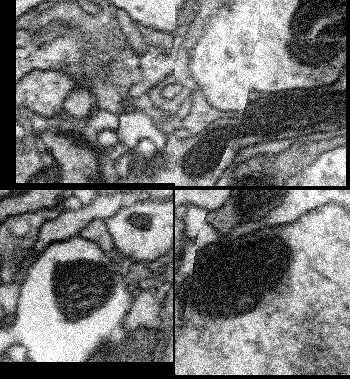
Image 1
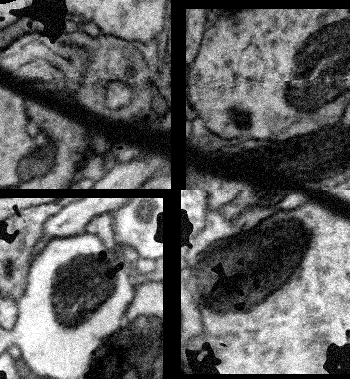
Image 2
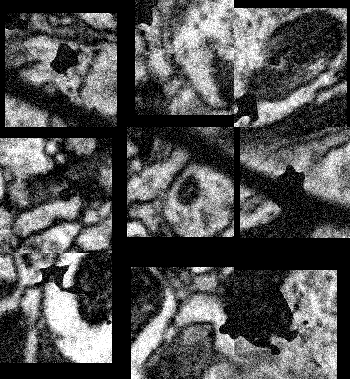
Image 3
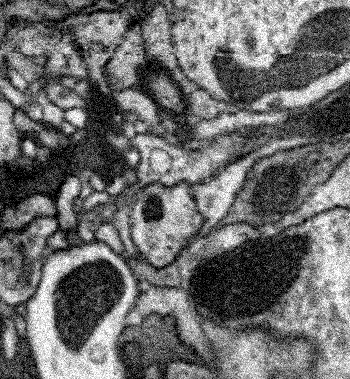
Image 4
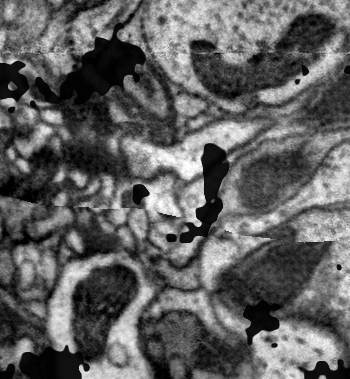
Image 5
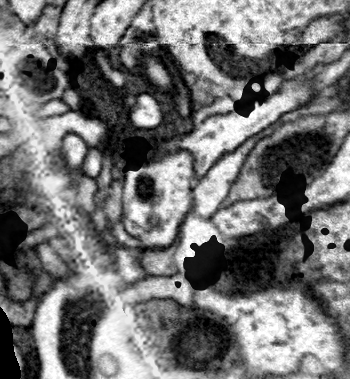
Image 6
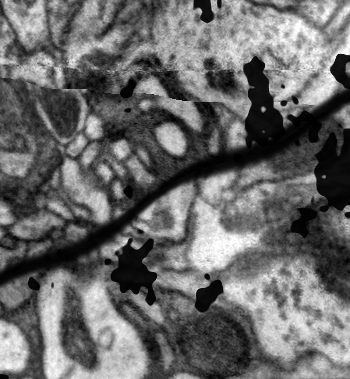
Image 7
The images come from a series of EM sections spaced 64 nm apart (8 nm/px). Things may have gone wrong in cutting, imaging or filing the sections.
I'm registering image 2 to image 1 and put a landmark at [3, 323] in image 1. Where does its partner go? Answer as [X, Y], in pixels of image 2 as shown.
[1, 326]

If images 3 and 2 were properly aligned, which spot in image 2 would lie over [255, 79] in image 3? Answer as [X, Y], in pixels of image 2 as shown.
[285, 92]

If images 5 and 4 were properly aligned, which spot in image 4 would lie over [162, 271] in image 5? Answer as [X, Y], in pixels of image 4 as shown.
[144, 270]

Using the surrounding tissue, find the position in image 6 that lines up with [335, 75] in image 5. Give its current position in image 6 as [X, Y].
[349, 66]

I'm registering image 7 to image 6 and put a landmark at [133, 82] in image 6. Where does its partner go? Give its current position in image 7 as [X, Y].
[157, 109]

